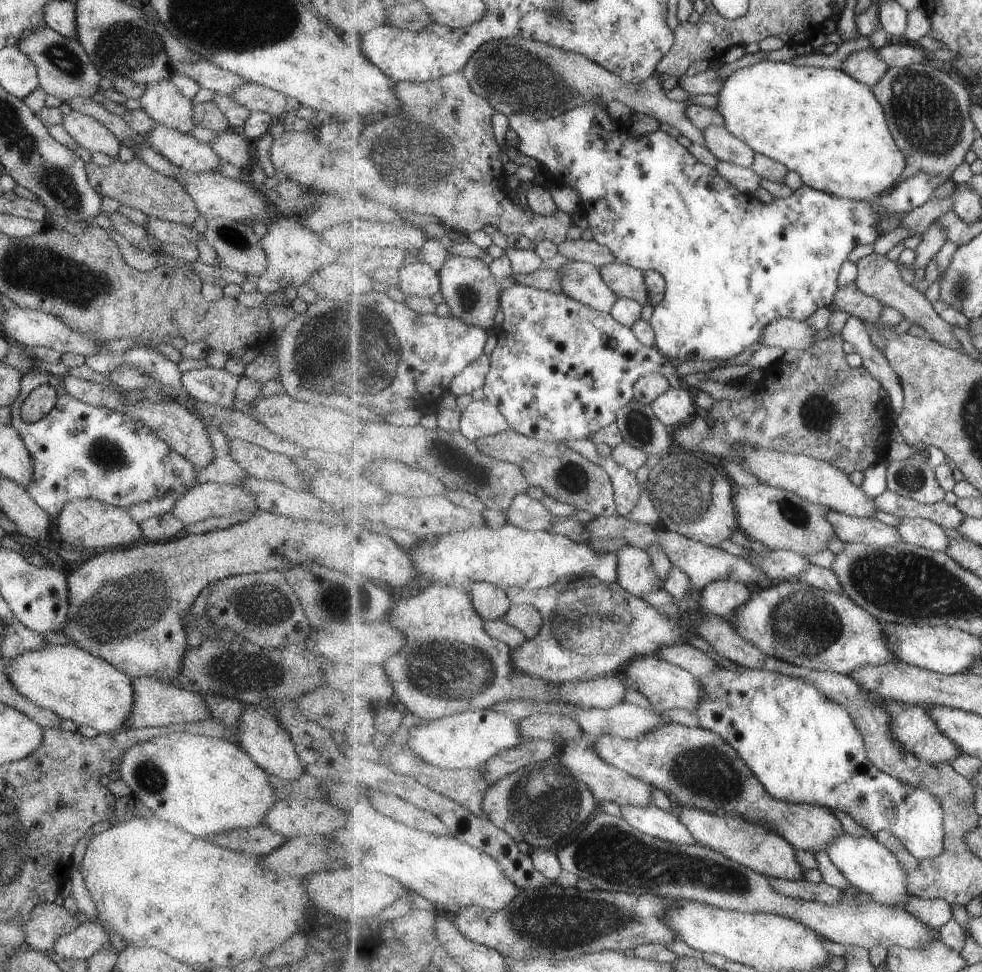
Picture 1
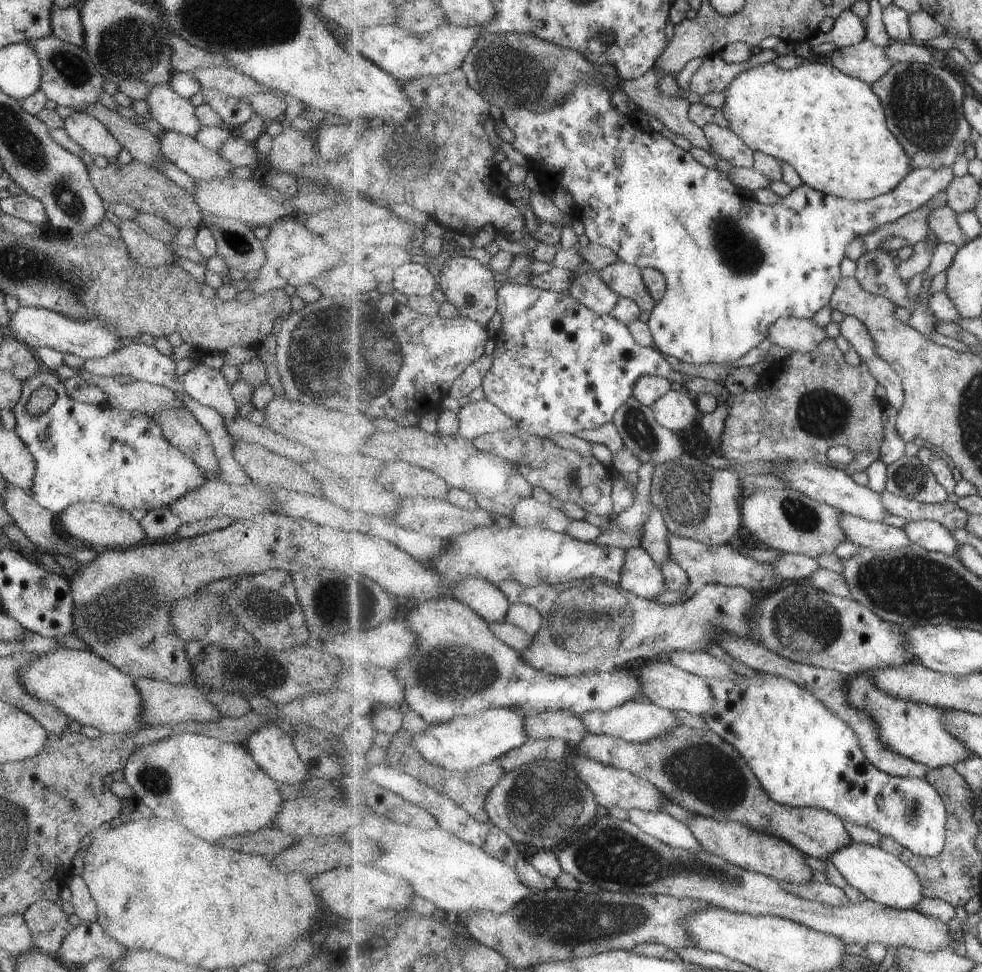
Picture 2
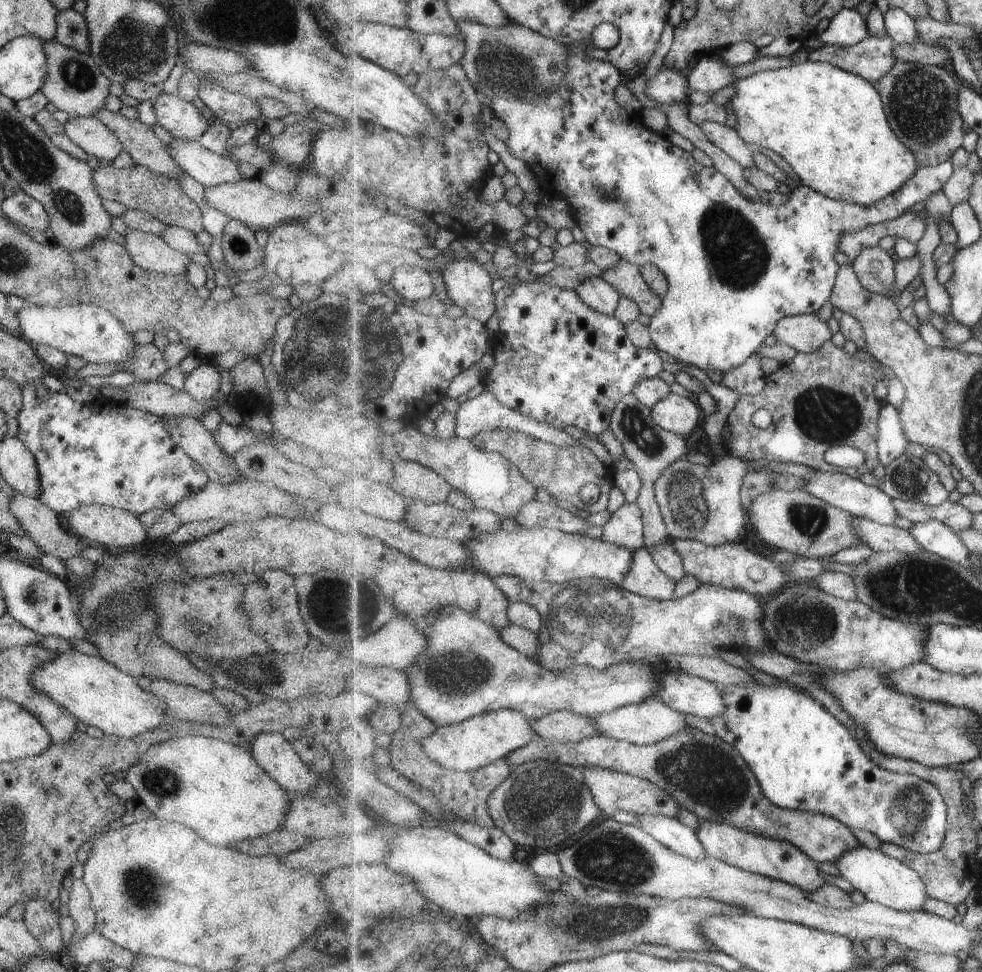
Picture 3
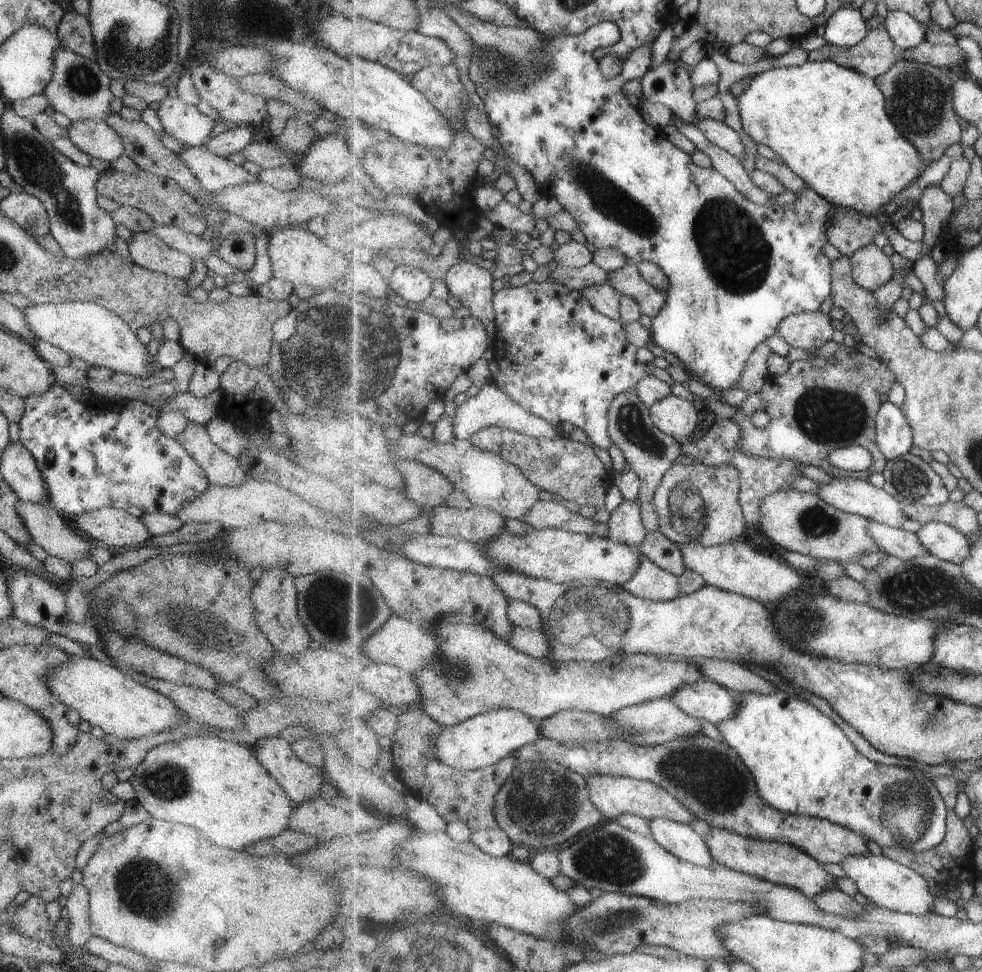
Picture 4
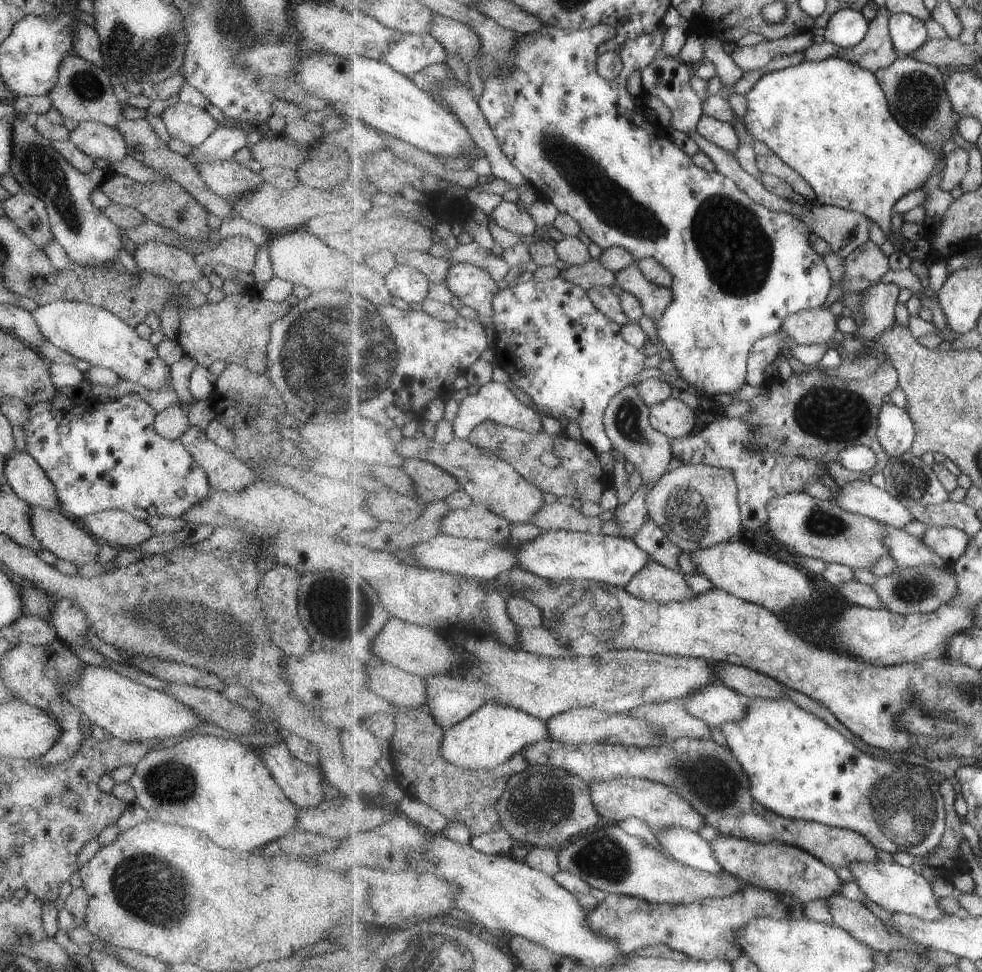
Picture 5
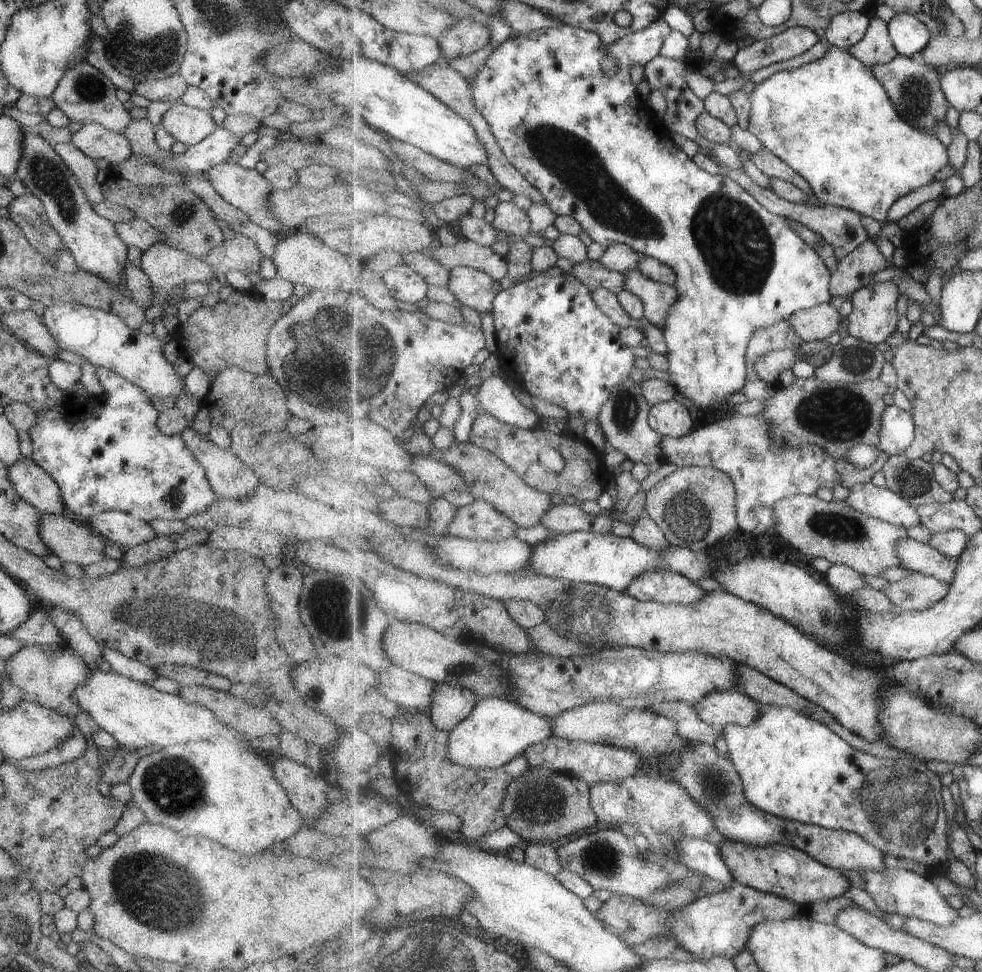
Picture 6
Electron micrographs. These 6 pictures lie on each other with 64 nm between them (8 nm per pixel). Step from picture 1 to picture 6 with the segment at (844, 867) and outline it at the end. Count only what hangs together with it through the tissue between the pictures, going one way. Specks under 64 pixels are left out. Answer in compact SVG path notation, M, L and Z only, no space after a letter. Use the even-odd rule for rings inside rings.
M885 868L885 870L864 870L863 878L867 882L866 892L872 897L878 908L884 913L896 914L904 918L917 918L933 922L940 926L955 924L957 910L947 903L947 896L942 896L937 886L928 876L905 869Z

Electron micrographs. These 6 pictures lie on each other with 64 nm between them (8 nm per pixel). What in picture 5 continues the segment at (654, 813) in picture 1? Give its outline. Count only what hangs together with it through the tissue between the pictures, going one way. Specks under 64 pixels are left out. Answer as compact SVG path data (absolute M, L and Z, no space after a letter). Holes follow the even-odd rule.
M665 828L656 841L668 855L691 868L698 868L717 876L728 873L717 860L712 844L701 838L699 832L691 832L687 828Z

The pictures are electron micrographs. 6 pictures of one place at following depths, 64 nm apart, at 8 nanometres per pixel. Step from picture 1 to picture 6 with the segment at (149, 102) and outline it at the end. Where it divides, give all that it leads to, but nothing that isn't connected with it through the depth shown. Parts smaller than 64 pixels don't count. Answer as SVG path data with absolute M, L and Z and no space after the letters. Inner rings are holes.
M175 101L161 116L161 123L174 141L187 147L198 144L216 130L209 111L186 106L179 101Z

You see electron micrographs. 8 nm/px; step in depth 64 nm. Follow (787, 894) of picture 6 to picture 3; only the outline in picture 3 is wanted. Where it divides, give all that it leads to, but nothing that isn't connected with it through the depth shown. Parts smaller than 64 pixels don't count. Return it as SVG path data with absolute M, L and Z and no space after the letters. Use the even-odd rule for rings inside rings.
M701 821L696 830L699 840L703 842L705 851L713 859L721 860L725 864L733 865L739 869L761 874L779 882L798 887L806 894L819 890L825 882L823 881L820 865L802 852L796 845L765 836L757 836L743 832L737 826L731 824L719 824L715 822Z

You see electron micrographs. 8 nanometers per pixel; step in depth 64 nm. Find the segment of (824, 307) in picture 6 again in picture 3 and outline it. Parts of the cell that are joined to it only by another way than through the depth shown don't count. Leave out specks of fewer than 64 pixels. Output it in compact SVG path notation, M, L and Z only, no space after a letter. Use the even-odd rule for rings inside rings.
M818 314L792 315L781 320L775 336L779 343L791 347L798 353L813 353L834 334L825 320Z

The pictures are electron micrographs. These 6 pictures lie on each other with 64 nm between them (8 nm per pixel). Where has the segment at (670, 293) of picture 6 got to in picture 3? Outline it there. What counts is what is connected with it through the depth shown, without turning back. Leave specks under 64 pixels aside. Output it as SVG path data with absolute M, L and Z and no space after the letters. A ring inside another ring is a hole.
M622 260L615 268L609 268L609 270L604 272L603 279L608 284L614 285L621 297L625 296L635 300L640 306L642 313L651 318L655 317L657 310L664 304L664 297L659 296L659 294L647 284L647 280L642 276L640 268L628 261Z

